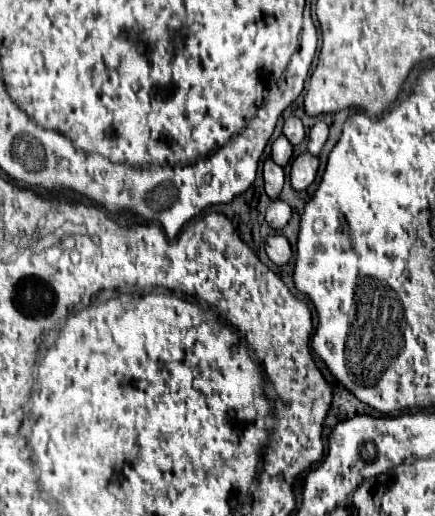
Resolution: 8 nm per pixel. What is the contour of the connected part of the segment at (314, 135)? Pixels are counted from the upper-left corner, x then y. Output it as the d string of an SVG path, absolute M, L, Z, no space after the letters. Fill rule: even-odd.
M323 120L315 122L315 126L309 130L309 142L307 142L309 152L311 154L319 154L323 144L327 142L327 136L329 136L329 126Z

